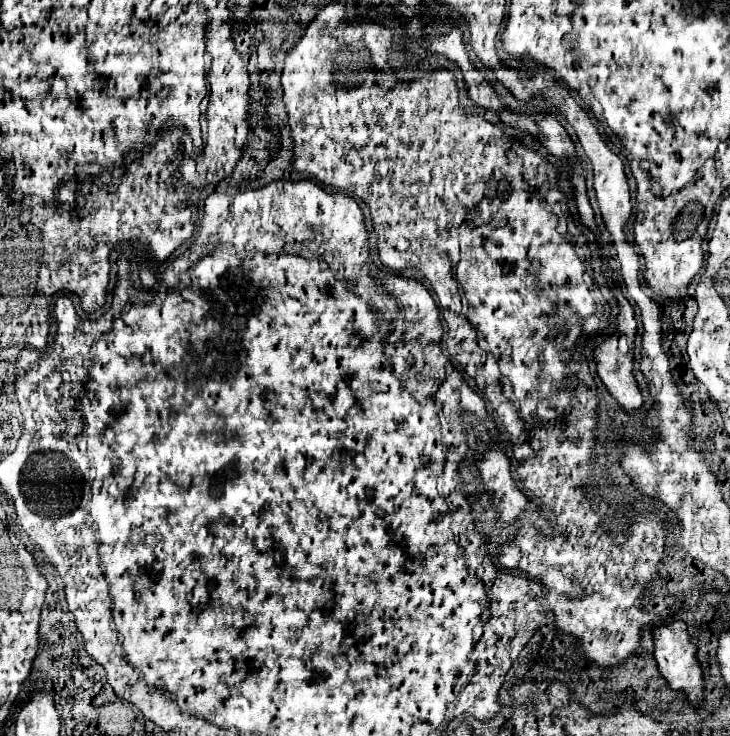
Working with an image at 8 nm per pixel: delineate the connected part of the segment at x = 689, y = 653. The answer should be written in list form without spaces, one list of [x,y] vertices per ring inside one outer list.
[[[675,620],[669,626],[659,626],[653,630],[653,640],[655,640],[655,660],[659,664],[659,672],[663,674],[663,678],[669,682],[669,686],[673,690],[685,690],[689,702],[699,704],[701,702],[701,692],[703,692],[703,674],[701,674],[701,666],[695,658],[695,646],[689,640],[687,634],[687,624],[683,620]]]

